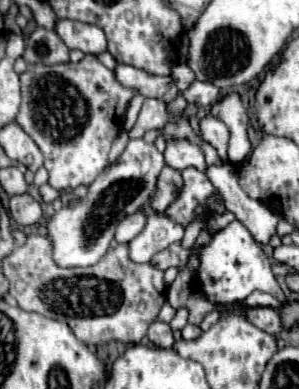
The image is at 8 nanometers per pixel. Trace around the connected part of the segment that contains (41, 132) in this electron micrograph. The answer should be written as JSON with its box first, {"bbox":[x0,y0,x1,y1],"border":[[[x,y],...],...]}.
{"bbox":[16,54,134,190],"border":[[[90,54],[76,64],[76,70],[72,62],[54,66],[32,66],[20,74],[20,82],[22,82],[22,106],[16,116],[16,122],[42,150],[44,168],[50,174],[48,184],[56,190],[74,190],[80,184],[90,186],[108,166],[110,146],[118,136],[118,132],[122,130],[122,122],[118,118],[124,118],[126,106],[134,96],[134,90],[122,88],[116,82],[114,72],[102,66],[96,60],[96,56]]]}

